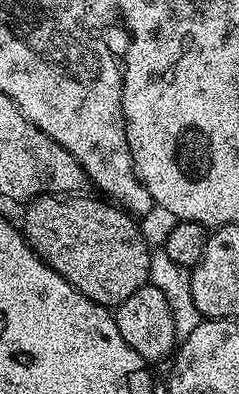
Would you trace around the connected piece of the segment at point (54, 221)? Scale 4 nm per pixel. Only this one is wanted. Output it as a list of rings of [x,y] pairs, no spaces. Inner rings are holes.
[[[40,194],[26,203],[21,221],[23,237],[31,245],[35,255],[45,263],[53,272],[57,272],[70,286],[80,290],[85,297],[93,300],[99,306],[117,308],[137,288],[148,285],[151,273],[152,251],[147,250],[147,242],[139,231],[139,226],[134,217],[126,210],[102,197],[79,198],[83,196],[60,196],[57,194]]]

